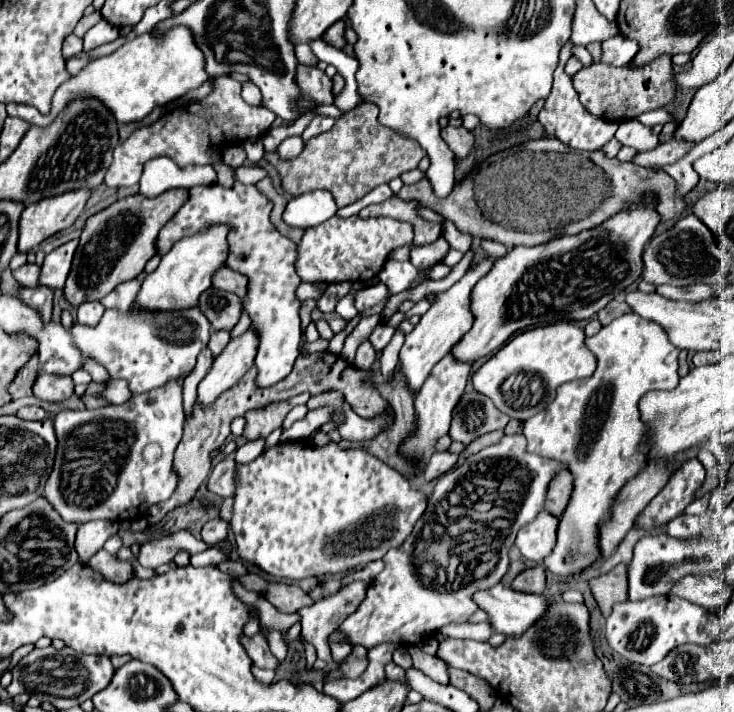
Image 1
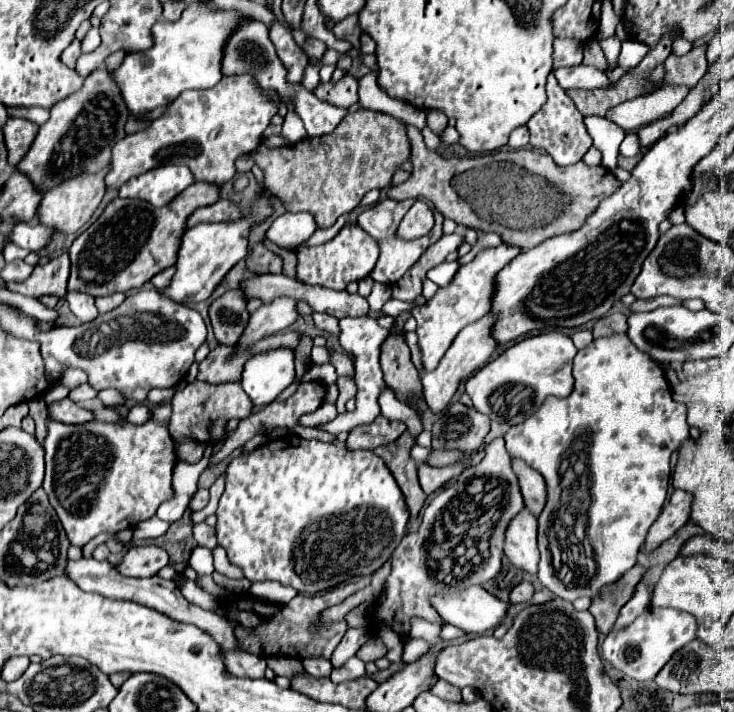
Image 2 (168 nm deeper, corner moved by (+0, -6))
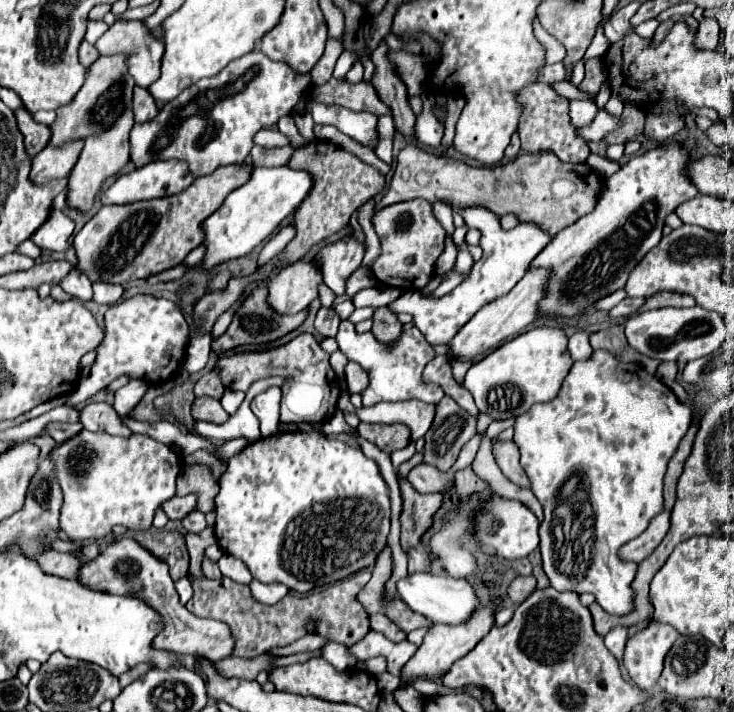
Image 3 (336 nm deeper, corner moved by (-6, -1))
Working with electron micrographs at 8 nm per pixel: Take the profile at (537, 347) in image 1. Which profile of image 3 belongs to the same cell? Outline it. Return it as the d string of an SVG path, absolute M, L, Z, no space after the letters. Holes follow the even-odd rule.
M535 327L473 363L463 377L465 387L479 409L491 419L511 419L527 413L535 403L547 403L557 397L573 359L567 351L567 335L557 327Z

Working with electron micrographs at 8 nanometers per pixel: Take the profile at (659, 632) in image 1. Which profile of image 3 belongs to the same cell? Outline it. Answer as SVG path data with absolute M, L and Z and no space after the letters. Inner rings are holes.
M655 621L627 641L623 663L637 687L655 687L663 669L665 653L671 649L675 639L677 631L671 625Z

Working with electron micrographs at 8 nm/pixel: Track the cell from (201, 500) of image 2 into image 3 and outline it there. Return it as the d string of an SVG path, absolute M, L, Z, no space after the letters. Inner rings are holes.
M187 495L187 497L171 497L169 501L165 501L161 505L161 509L165 511L165 515L169 519L183 519L187 513L191 513L195 509L197 497L195 495Z

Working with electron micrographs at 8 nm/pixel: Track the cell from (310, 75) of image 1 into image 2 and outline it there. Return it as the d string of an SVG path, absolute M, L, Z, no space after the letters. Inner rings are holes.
M347 74L335 84L333 82L327 82L327 84L321 82L313 92L323 102L329 102L329 104L339 106L339 108L349 108L349 106L357 104L357 78Z

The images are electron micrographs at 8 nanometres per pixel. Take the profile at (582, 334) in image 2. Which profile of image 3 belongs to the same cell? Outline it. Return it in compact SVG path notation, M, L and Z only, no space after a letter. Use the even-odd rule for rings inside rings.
M577 331L575 335L569 337L569 353L573 361L587 361L593 353L591 345L589 345L589 335L583 331Z

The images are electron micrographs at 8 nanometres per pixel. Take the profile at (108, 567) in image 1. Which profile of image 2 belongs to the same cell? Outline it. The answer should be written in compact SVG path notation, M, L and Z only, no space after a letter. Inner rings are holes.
M79 558L79 560L69 560L67 562L67 576L85 592L97 592L97 594L103 594L105 598L111 598L111 600L131 600L131 602L137 602L137 604L145 604L145 606L151 606L179 622L185 622L185 624L193 624L201 630L205 630L207 634L211 634L219 646L223 650L235 650L235 652L241 652L239 650L239 640L235 638L235 632L233 632L233 626L227 618L215 614L215 612L207 612L191 602L187 602L183 598L183 594L179 590L175 590L175 584L171 580L161 580L157 576L153 578L127 578L123 574L119 574L119 570L115 570L115 564L103 560L103 562L97 562L95 558Z

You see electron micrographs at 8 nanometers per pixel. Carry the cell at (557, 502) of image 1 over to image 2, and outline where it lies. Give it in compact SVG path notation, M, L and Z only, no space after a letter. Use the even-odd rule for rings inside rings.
M513 460L513 470L519 476L521 492L527 504L527 510L531 510L535 516L543 512L543 506L547 504L547 484L543 484L543 476L537 470L531 470L523 460Z

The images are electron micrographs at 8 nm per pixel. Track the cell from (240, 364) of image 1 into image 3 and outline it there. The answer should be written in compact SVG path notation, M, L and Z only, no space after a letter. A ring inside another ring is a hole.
M297 261L269 283L269 305L281 315L293 315L309 307L317 297L317 287L323 281L315 261Z

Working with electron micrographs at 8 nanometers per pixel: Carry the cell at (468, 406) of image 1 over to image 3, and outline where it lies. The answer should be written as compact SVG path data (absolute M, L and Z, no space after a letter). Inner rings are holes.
M451 397L437 403L437 415L431 429L425 433L423 463L441 471L449 471L461 447L475 435L477 419L461 409Z

